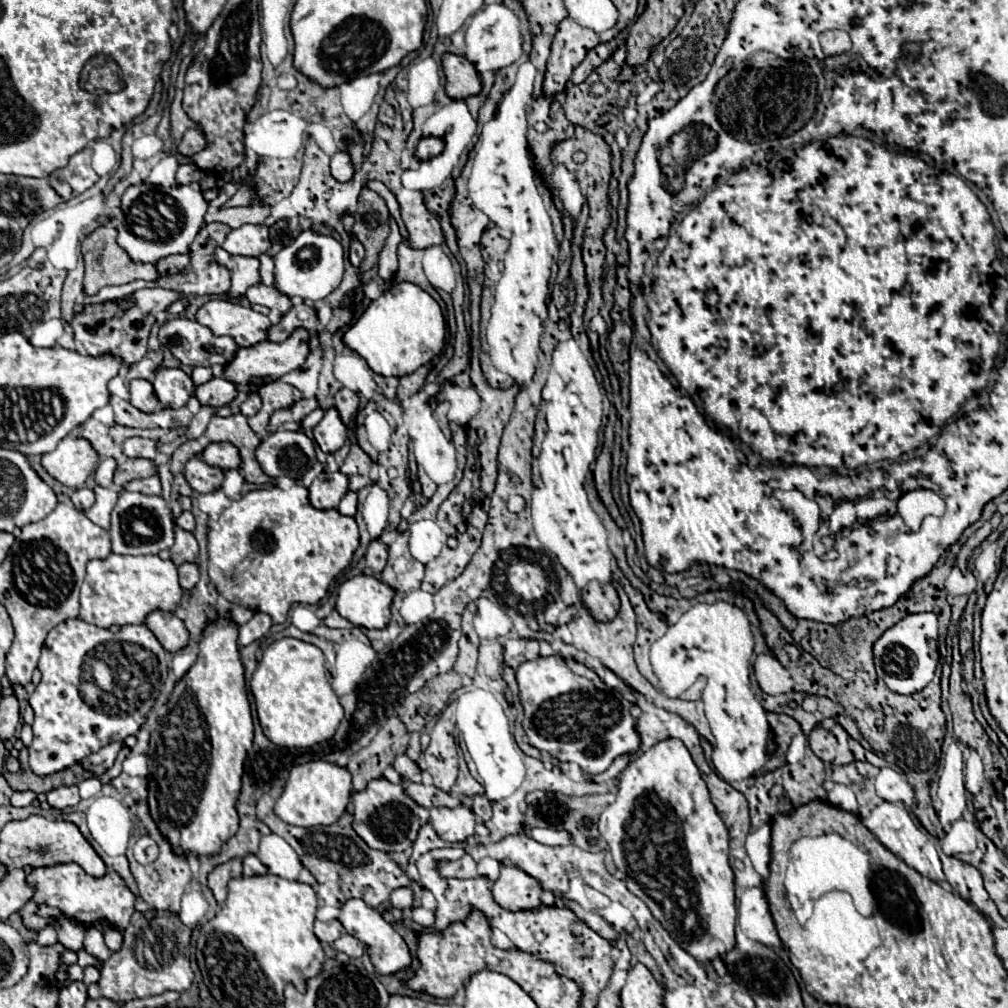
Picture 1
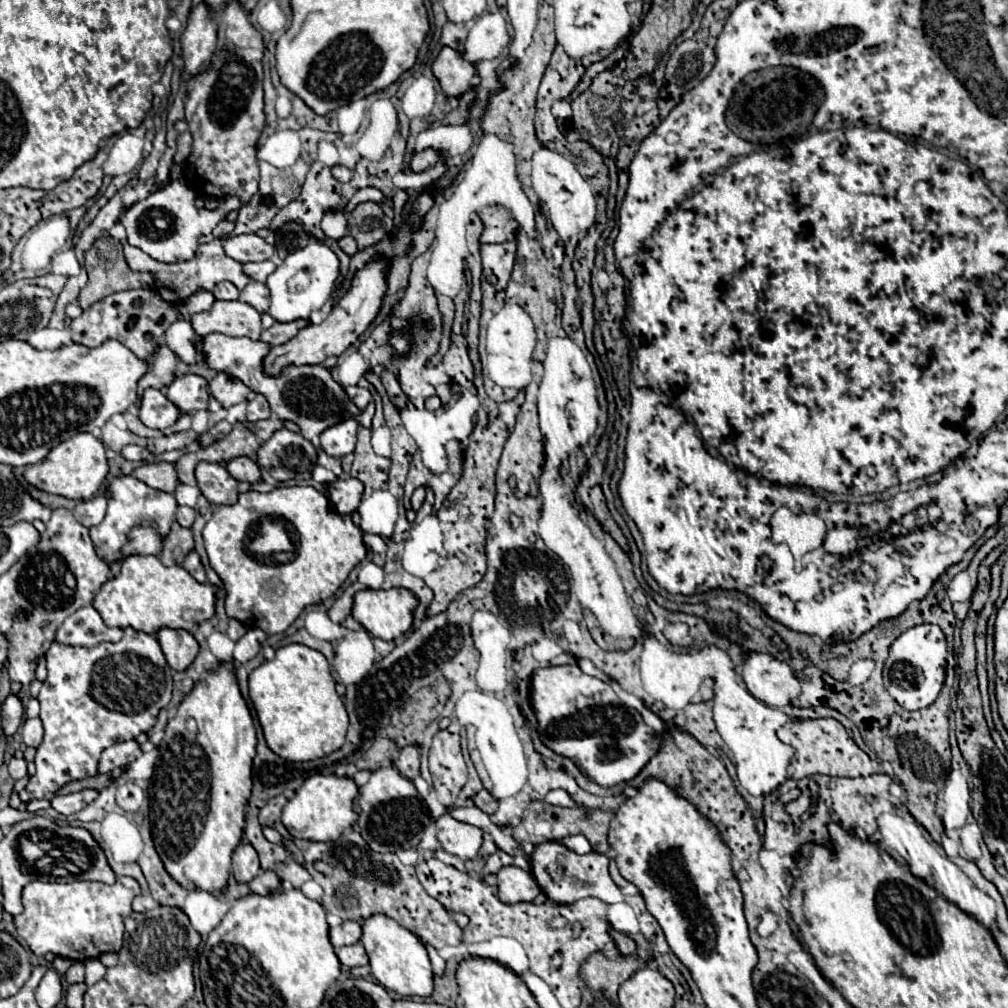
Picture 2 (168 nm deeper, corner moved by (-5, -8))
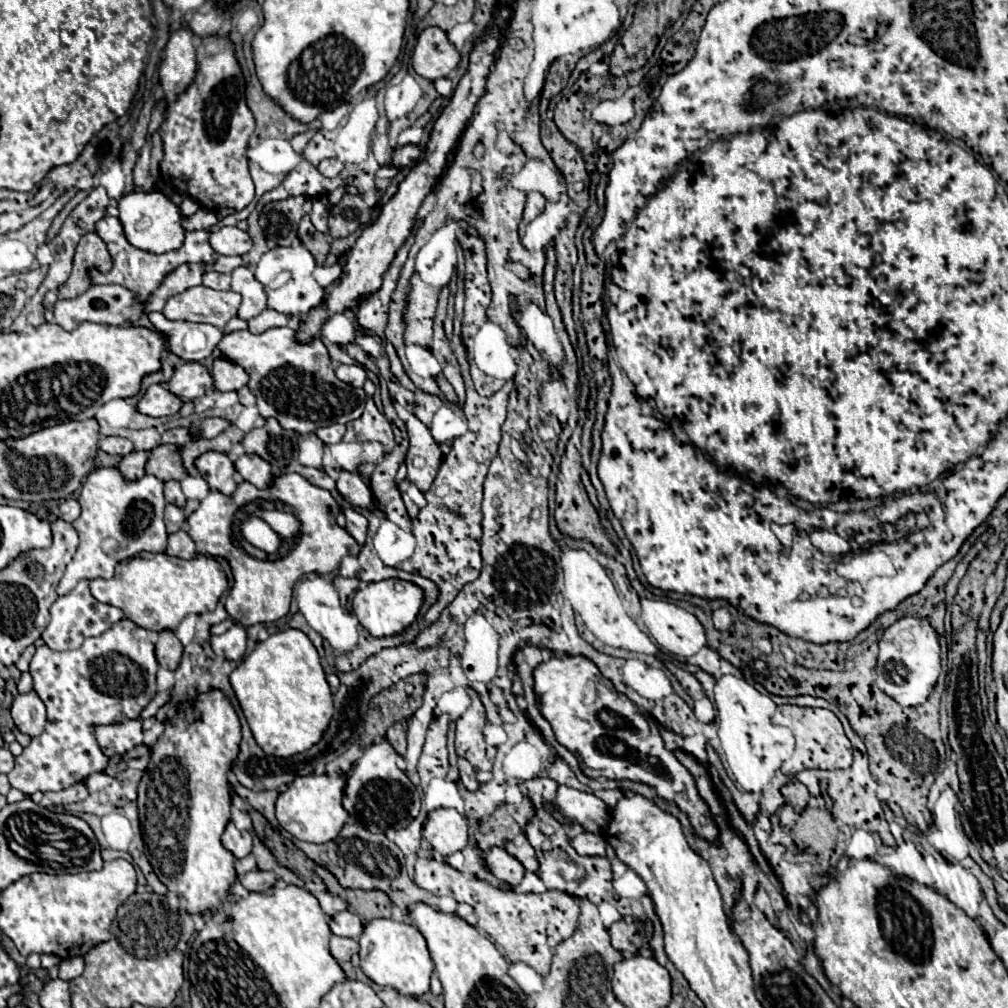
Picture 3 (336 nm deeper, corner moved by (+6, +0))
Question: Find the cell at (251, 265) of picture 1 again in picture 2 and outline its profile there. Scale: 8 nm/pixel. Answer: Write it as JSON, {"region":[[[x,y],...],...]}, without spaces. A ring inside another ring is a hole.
{"region":[[[125,238],[121,240],[121,244],[123,244],[123,250],[125,250],[125,260],[127,260],[129,268],[133,272],[149,272],[149,274],[153,274],[157,294],[163,300],[171,302],[171,304],[183,304],[193,292],[197,292],[201,288],[203,290],[213,290],[213,286],[219,284],[219,282],[223,282],[223,280],[233,282],[239,290],[243,290],[243,286],[247,286],[247,282],[249,282],[249,278],[241,270],[241,264],[235,262],[235,260],[231,260],[229,256],[225,256],[219,238],[213,238],[207,244],[201,244],[199,250],[197,250],[197,254],[191,260],[181,262],[181,264],[163,264],[163,262],[157,262],[151,256],[147,256],[145,252],[141,252],[139,248],[131,246]]]}

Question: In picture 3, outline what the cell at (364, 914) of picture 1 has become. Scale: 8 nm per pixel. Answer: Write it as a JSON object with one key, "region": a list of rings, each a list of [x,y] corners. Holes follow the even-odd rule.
{"region":[[[376,918],[364,924],[358,938],[360,942],[360,968],[376,984],[394,988],[404,996],[422,996],[430,990],[430,974],[434,962],[428,954],[424,936],[406,922],[396,922],[394,918]]]}

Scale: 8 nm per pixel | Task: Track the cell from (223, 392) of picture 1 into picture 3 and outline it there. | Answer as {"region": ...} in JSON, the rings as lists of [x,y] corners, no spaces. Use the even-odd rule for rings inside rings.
{"region":[[[216,358],[210,374],[214,378],[214,388],[220,392],[240,390],[248,382],[248,374],[244,372],[244,368],[226,358]]]}

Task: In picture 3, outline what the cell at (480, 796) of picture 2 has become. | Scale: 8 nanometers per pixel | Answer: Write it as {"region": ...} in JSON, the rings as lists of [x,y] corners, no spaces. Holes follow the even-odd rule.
{"region":[[[458,758],[458,768],[460,768],[460,782],[468,792],[476,792],[480,788],[478,780],[476,780],[476,772],[472,768],[472,764],[464,758]]]}

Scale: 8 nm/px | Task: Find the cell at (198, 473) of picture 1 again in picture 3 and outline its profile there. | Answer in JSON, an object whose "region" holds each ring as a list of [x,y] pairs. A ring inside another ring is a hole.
{"region":[[[206,452],[196,458],[196,470],[208,482],[210,488],[222,494],[234,494],[236,490],[236,470],[232,460],[222,452]]]}

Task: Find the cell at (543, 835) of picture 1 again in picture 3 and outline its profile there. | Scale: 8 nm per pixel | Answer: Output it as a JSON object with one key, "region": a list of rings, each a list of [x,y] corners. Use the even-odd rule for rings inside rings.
{"region":[[[582,832],[574,838],[570,838],[572,848],[582,854],[582,856],[604,856],[606,850],[606,840],[600,834],[592,834],[592,832]]]}

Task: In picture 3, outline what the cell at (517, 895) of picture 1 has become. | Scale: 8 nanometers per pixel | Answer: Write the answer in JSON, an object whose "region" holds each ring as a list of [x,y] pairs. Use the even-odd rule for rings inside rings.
{"region":[[[490,848],[490,852],[484,856],[486,860],[486,866],[488,870],[504,884],[510,884],[510,886],[518,886],[520,880],[524,878],[526,870],[524,866],[514,858],[510,856],[504,848]]]}

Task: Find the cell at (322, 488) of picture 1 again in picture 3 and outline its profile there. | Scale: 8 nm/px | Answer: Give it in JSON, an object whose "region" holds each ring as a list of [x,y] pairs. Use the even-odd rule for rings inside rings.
{"region":[[[340,470],[338,472],[338,480],[336,480],[336,490],[352,504],[358,508],[374,508],[376,500],[374,494],[370,490],[370,484],[356,472],[346,472]]]}

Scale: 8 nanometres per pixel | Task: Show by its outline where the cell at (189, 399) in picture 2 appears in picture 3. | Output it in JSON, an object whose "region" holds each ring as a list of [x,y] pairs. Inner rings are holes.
{"region":[[[184,362],[174,370],[174,374],[166,386],[178,398],[194,400],[194,398],[204,396],[206,390],[212,388],[212,376],[198,362]]]}

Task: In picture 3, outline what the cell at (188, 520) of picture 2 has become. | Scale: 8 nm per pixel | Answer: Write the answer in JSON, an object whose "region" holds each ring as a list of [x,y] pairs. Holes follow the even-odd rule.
{"region":[[[170,480],[170,482],[164,484],[164,496],[166,496],[168,504],[180,506],[180,508],[184,508],[184,504],[186,504],[186,498],[184,498],[184,494],[180,490],[180,484],[176,480]]]}

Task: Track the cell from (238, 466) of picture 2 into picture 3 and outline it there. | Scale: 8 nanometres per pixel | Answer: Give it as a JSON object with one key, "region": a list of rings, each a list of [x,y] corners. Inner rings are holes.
{"region":[[[242,454],[234,460],[234,466],[236,466],[236,472],[250,484],[258,486],[258,488],[266,488],[270,486],[270,480],[272,480],[272,466],[262,460],[260,456],[256,454]]]}

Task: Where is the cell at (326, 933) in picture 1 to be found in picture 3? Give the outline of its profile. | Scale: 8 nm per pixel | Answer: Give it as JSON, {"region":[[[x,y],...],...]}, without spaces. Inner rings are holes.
{"region":[[[348,910],[336,914],[330,918],[330,930],[336,936],[348,936],[348,938],[358,938],[362,934],[362,920]]]}

